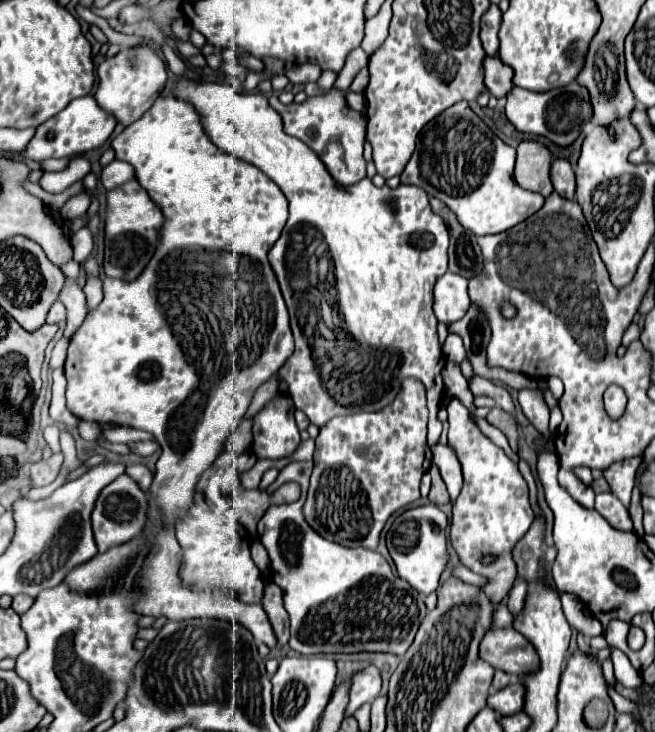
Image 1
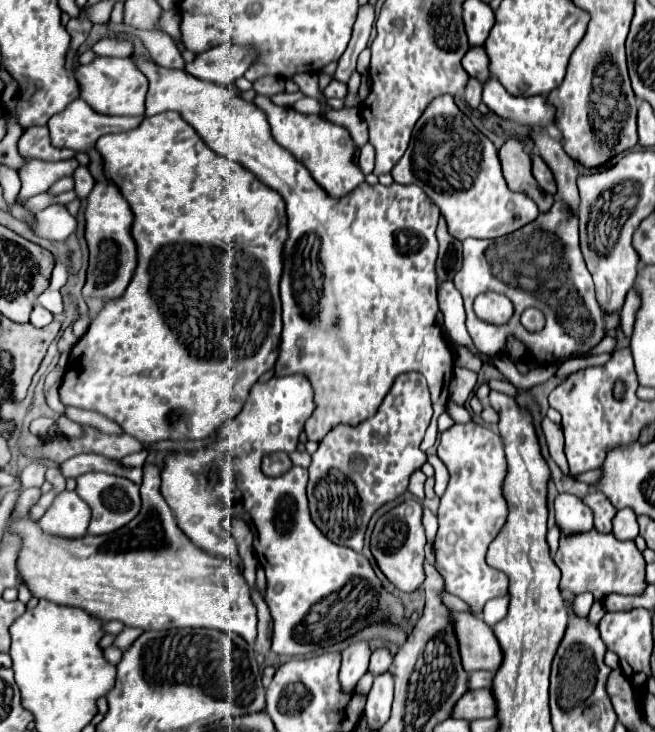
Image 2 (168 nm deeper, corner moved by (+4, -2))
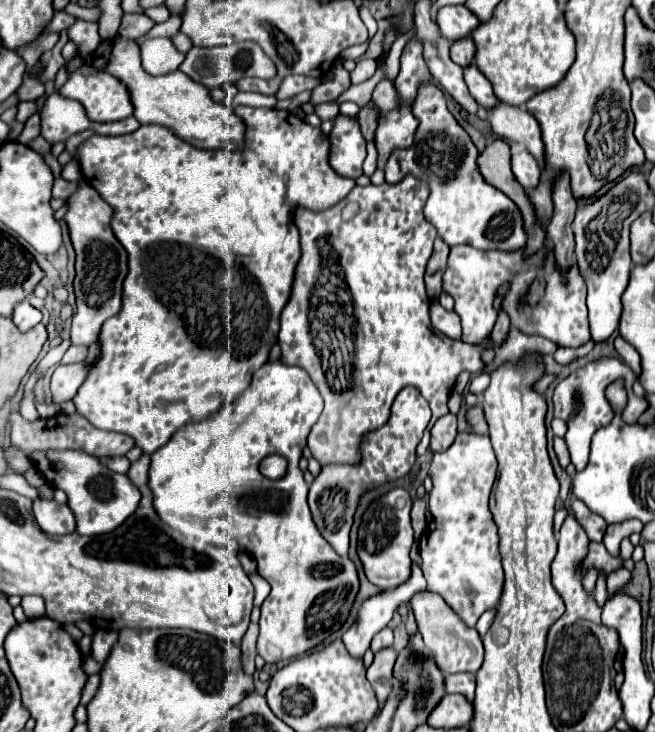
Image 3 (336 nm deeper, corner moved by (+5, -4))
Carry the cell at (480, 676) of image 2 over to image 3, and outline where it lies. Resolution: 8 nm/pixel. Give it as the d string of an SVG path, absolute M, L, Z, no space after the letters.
M448 674L444 676L444 690L448 694L462 694L470 702L474 700L476 676L474 674Z

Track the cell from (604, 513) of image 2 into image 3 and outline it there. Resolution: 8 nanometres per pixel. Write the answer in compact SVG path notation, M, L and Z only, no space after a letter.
M580 500L572 502L572 512L574 512L574 518L580 522L580 526L586 530L590 542L602 542L606 526L608 526L604 522L604 518L590 512L588 506L584 506L584 502L580 502Z

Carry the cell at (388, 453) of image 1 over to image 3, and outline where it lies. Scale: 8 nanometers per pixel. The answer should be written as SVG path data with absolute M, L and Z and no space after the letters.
M404 388L392 404L390 420L380 430L374 430L364 438L360 466L328 464L322 468L320 476L312 482L310 494L308 494L312 518L314 518L316 528L328 540L328 544L336 550L336 554L348 556L348 544L350 544L348 536L350 536L352 516L362 492L372 486L378 486L380 482L382 484L394 482L412 470L416 462L416 446L428 422L430 422L428 402L420 396L416 388Z

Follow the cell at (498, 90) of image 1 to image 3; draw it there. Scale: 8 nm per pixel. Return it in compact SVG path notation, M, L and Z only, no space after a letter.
M460 38L460 40L456 40L450 46L450 58L452 58L452 62L460 64L462 68L466 68L466 66L472 64L474 52L476 52L476 48L474 48L472 38Z

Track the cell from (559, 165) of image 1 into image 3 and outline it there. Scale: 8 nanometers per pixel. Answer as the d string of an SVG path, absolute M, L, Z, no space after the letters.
M518 150L512 154L512 172L524 188L536 188L540 182L540 166L528 150Z

